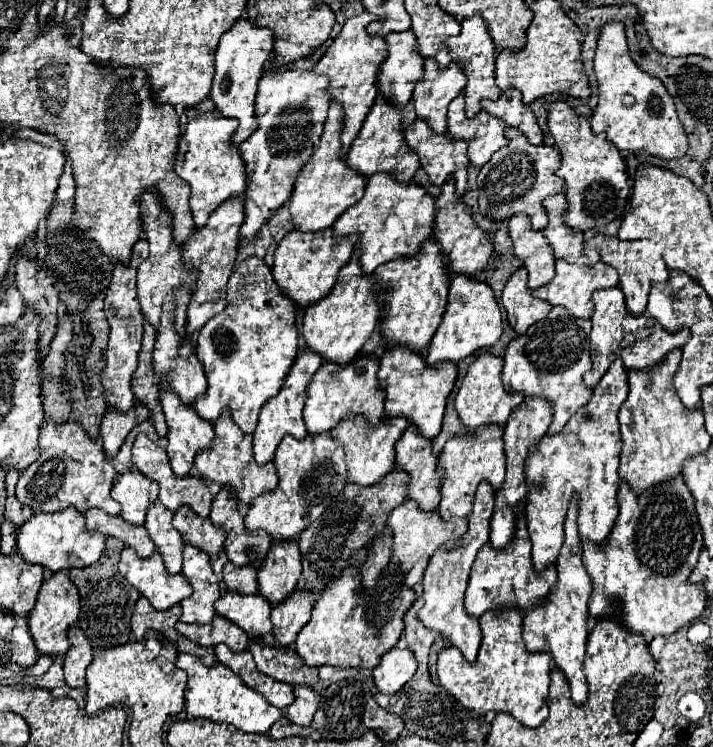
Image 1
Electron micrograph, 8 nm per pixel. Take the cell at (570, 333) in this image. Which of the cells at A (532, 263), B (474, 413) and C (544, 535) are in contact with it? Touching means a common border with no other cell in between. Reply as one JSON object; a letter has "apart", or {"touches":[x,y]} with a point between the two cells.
{"A":"apart","B":{"touches":[503,384]},"C":{"touches":[572,415]}}

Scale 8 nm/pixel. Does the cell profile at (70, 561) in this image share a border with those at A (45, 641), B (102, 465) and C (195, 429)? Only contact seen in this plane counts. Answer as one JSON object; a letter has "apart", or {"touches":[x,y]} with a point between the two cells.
{"A":{"touches":[61,570]},"B":{"touches":[61,510]},"C":"apart"}

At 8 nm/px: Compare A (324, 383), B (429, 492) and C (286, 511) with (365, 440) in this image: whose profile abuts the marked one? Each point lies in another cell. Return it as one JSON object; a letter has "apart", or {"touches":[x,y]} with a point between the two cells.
{"A":{"touches":[356,415]},"B":{"touches":[395,444]},"C":{"touches":[344,454]}}

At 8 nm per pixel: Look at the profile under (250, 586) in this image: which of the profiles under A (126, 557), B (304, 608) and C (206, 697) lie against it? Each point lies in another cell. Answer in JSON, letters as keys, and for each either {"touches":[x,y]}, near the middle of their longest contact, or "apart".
{"A":"apart","B":"apart","C":"apart"}

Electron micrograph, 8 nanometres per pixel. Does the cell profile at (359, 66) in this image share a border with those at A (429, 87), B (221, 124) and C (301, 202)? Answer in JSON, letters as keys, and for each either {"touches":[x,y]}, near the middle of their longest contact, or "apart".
{"A":"apart","B":"apart","C":{"touches":[341,127]}}

